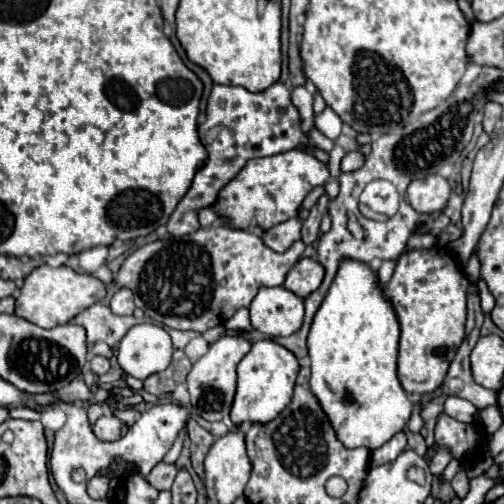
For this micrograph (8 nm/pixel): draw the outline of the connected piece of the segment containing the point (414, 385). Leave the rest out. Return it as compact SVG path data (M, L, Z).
M446 248L410 250L398 258L398 266L394 270L392 280L386 284L384 294L392 302L400 320L402 336L400 336L400 354L398 354L398 378L408 394L428 394L442 384L450 360L454 358L458 346L464 340L466 288L468 288L468 278Z

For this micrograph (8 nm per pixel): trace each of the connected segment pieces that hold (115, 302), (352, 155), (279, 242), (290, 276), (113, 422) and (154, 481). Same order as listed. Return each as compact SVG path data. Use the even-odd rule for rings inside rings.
M120 288L112 300L110 300L110 310L118 316L128 316L134 312L134 298L128 288Z
M352 150L352 152L348 152L348 154L342 158L340 170L342 170L342 172L354 172L354 170L358 170L362 164L364 164L362 152L360 152L360 150Z
M290 218L290 220L282 222L282 224L276 224L274 228L264 230L262 240L274 252L284 252L296 240L300 240L300 228L302 228L302 222L298 218Z
M300 258L286 274L282 286L300 298L306 298L310 292L314 292L320 286L322 276L324 276L324 268L316 260Z
M102 416L98 418L98 422L94 424L94 434L100 438L100 440L106 440L106 442L112 442L120 436L120 428L122 428L122 422L116 418L116 416Z
M160 462L152 468L152 472L146 476L146 480L156 488L156 490L170 490L174 478L176 478L176 472L178 468L174 464L166 464L166 462Z

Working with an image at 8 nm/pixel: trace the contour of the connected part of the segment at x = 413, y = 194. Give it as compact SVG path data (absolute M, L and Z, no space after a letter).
M432 174L422 180L412 180L406 198L416 212L436 212L442 210L450 196L450 184L446 178Z

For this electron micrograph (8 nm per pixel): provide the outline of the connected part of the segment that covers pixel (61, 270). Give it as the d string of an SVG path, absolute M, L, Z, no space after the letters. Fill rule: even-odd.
M42 264L26 276L22 288L18 290L14 314L30 320L42 328L54 328L54 326L70 322L76 314L90 308L92 304L102 302L104 296L106 296L106 286L98 278L94 278L90 274L74 272L68 266L52 268L48 264Z

